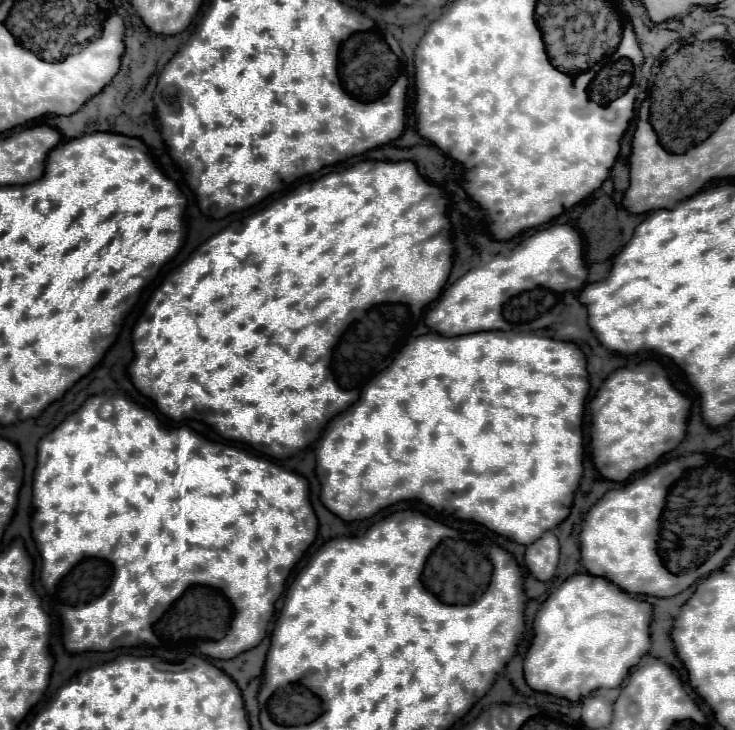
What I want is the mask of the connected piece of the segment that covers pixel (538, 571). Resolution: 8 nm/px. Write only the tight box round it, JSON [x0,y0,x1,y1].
[526,532,560,580]

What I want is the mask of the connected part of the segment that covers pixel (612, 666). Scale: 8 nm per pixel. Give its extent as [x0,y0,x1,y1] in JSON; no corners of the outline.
[524,574,652,700]

